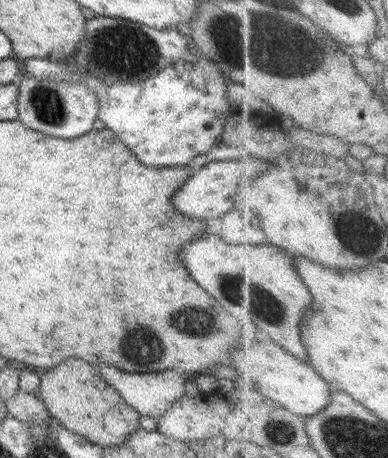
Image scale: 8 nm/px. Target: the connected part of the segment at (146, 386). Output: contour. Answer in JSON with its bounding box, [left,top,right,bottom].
[100,366,188,420]

